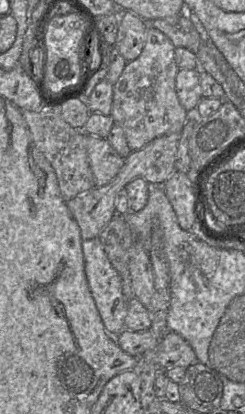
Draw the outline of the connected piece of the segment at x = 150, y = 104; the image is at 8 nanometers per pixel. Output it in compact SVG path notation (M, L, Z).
M149 27L147 37L140 55L126 63L122 74L113 84L113 102L111 116L114 123L122 127L128 146L132 151L142 149L154 139L172 133L181 133L189 112L181 105L176 94L176 75L179 68L175 62L175 46L160 30Z

